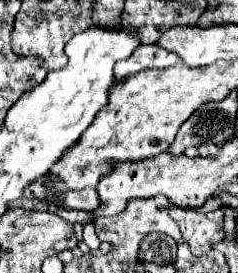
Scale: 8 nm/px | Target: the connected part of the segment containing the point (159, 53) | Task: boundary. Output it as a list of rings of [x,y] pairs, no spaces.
[[[140,44],[128,60],[120,60],[116,64],[114,76],[116,80],[122,80],[132,72],[140,72],[146,68],[168,68],[168,66],[174,66],[176,62],[178,62],[178,56],[164,48],[158,48],[154,44],[148,44],[148,46]]]

